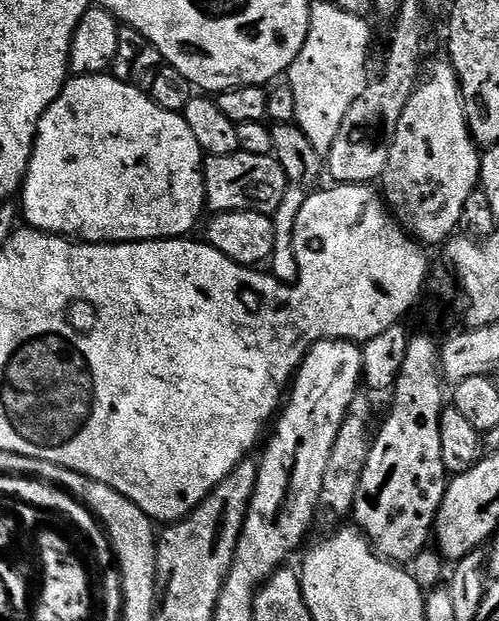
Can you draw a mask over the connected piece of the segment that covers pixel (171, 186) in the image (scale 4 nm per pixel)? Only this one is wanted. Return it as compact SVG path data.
M106 73L89 75L74 75L67 80L58 98L51 103L48 111L38 124L38 134L34 140L34 150L28 163L26 177L22 180L20 190L20 213L25 224L32 229L45 233L73 235L82 243L121 243L123 241L164 241L167 239L182 239L203 220L202 213L206 209L206 192L204 191L204 175L202 162L204 154L200 143L192 136L192 127L182 118L181 113L170 113L160 107L137 84L121 81Z

